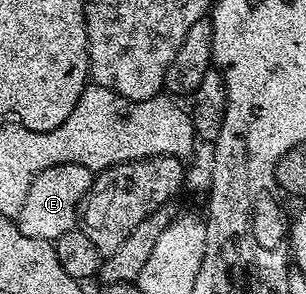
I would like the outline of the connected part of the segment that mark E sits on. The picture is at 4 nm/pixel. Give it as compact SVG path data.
M79 163L46 167L36 181L32 181L32 189L28 189L28 197L24 197L24 209L20 209L16 216L20 233L24 233L24 237L53 241L60 237L60 233L75 230L80 219L80 208L94 183L94 176L95 172Z

